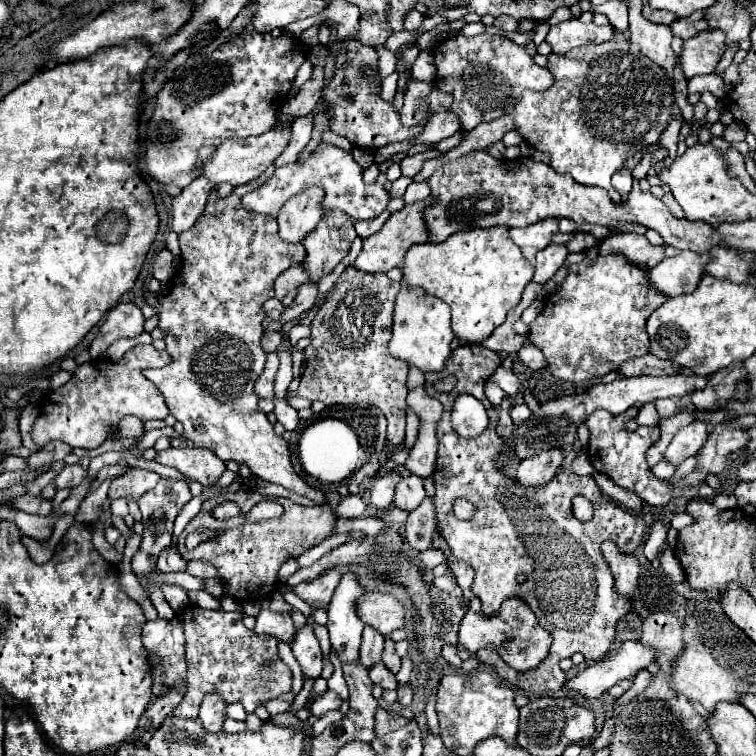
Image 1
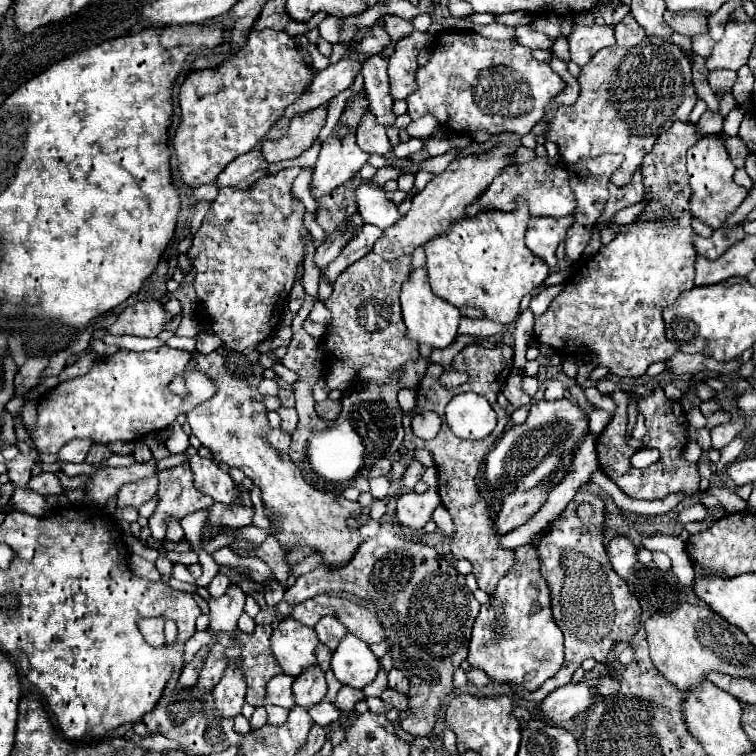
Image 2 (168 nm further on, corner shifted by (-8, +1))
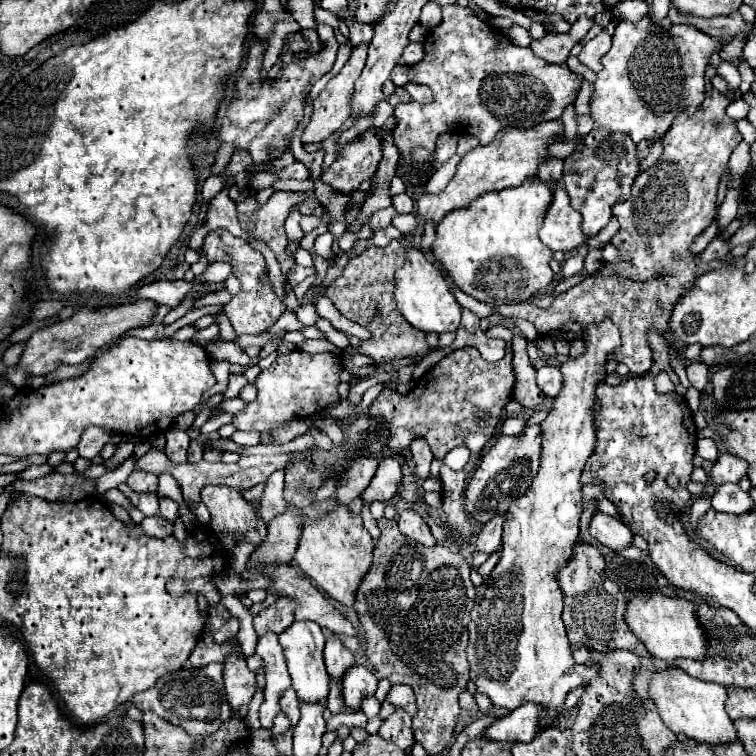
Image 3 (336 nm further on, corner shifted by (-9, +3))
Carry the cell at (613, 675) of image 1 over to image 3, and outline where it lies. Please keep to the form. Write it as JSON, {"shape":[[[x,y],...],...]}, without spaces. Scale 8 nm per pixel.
{"shape":[[[526,703],[522,707],[518,707],[516,711],[508,713],[506,717],[496,719],[490,727],[486,727],[482,731],[482,735],[488,741],[520,741],[520,743],[528,743],[536,737],[538,729],[542,727],[540,719],[538,719],[540,707]]]}

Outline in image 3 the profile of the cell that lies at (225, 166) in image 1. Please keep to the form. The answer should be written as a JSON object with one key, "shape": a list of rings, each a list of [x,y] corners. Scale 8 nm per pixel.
{"shape":[[[358,45],[352,49],[350,53],[350,59],[346,61],[346,65],[340,69],[340,73],[336,77],[330,79],[330,85],[326,85],[326,89],[322,89],[322,93],[316,97],[314,101],[314,115],[312,115],[312,121],[308,123],[306,131],[304,131],[304,137],[302,141],[304,143],[322,143],[326,141],[332,133],[336,133],[342,123],[350,117],[352,113],[352,107],[350,107],[350,97],[352,97],[352,91],[354,91],[354,81],[360,77],[362,69],[364,69],[364,63],[366,63],[366,57],[368,57],[368,45]]]}

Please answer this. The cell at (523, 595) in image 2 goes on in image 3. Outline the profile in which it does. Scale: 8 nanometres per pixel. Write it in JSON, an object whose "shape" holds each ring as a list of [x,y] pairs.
{"shape":[[[606,317],[598,325],[588,325],[584,329],[582,339],[586,341],[586,349],[580,357],[568,359],[560,367],[562,371],[562,389],[554,397],[554,405],[544,419],[542,427],[542,453],[540,453],[540,469],[532,479],[528,491],[514,499],[508,507],[504,533],[502,533],[502,553],[500,561],[492,569],[492,573],[484,579],[484,583],[476,589],[478,595],[474,599],[472,621],[468,625],[468,663],[470,663],[470,677],[476,689],[496,705],[506,711],[514,711],[520,705],[536,703],[544,711],[540,713],[540,721],[544,727],[552,727],[562,711],[562,703],[566,695],[576,689],[578,685],[586,685],[596,677],[596,669],[588,669],[578,665],[570,651],[570,641],[566,635],[566,627],[562,623],[562,589],[558,585],[558,571],[568,565],[572,557],[572,549],[578,541],[578,521],[582,513],[582,485],[580,473],[586,459],[596,449],[596,429],[592,421],[594,409],[594,391],[598,383],[602,383],[606,373],[608,355],[612,355],[620,347],[620,331],[618,327]]]}

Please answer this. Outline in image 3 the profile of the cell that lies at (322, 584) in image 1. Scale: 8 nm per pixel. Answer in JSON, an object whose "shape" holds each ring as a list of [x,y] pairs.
{"shape":[[[332,637],[326,641],[326,649],[324,649],[324,663],[328,669],[328,675],[338,683],[338,687],[342,689],[342,677],[344,673],[354,667],[354,655],[342,645],[342,641],[338,637]]]}

